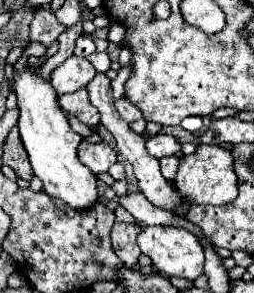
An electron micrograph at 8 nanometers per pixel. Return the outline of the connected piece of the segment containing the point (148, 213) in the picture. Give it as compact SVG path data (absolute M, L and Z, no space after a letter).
M140 191L136 193L128 193L124 197L120 197L118 201L120 205L124 205L124 209L142 225L174 225L174 227L182 227L182 229L188 229L190 233L194 233L198 239L202 233L202 229L194 223L190 223L186 217L178 219L176 215L152 205L148 199L144 199L144 195Z

